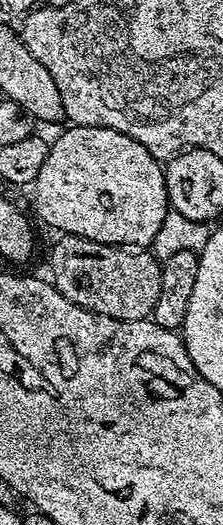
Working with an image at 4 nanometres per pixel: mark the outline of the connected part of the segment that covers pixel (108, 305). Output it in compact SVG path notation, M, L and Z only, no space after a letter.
M62 235L61 241L54 246L49 252L49 272L51 277L51 283L53 287L59 290L59 294L63 294L63 298L67 298L71 302L75 302L75 306L83 306L87 310L91 310L95 314L103 314L104 316L110 316L116 320L147 320L152 317L155 310L155 302L159 298L159 286L161 285L161 265L162 261L158 260L153 255L152 251L148 247L140 248L134 244L104 244L103 242L95 242L94 240L88 240L82 236L67 236Z

